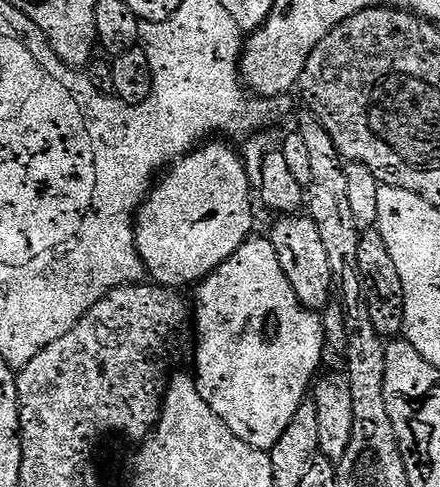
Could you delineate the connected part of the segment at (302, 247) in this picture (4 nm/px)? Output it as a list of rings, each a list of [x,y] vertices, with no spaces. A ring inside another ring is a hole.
[[[310,216],[300,217],[281,217],[280,223],[270,231],[270,237],[278,252],[278,264],[282,264],[282,272],[286,272],[286,280],[290,280],[298,300],[307,310],[320,312],[333,301],[334,275],[326,256],[326,244],[322,244],[314,220]]]

